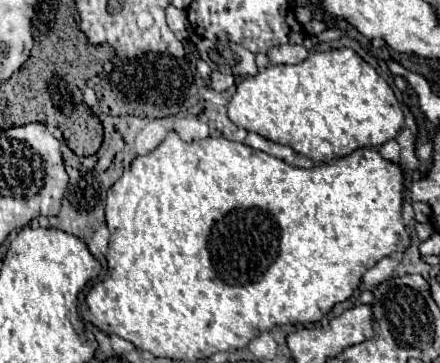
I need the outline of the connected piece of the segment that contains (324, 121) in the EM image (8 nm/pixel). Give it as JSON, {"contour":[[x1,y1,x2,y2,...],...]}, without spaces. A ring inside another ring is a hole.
{"contour":[[352,48,310,52,300,64,270,64,256,76,244,78,228,102,228,118,248,132,294,148,316,164,344,158,360,148,378,148,394,140,404,126,392,88]]}

